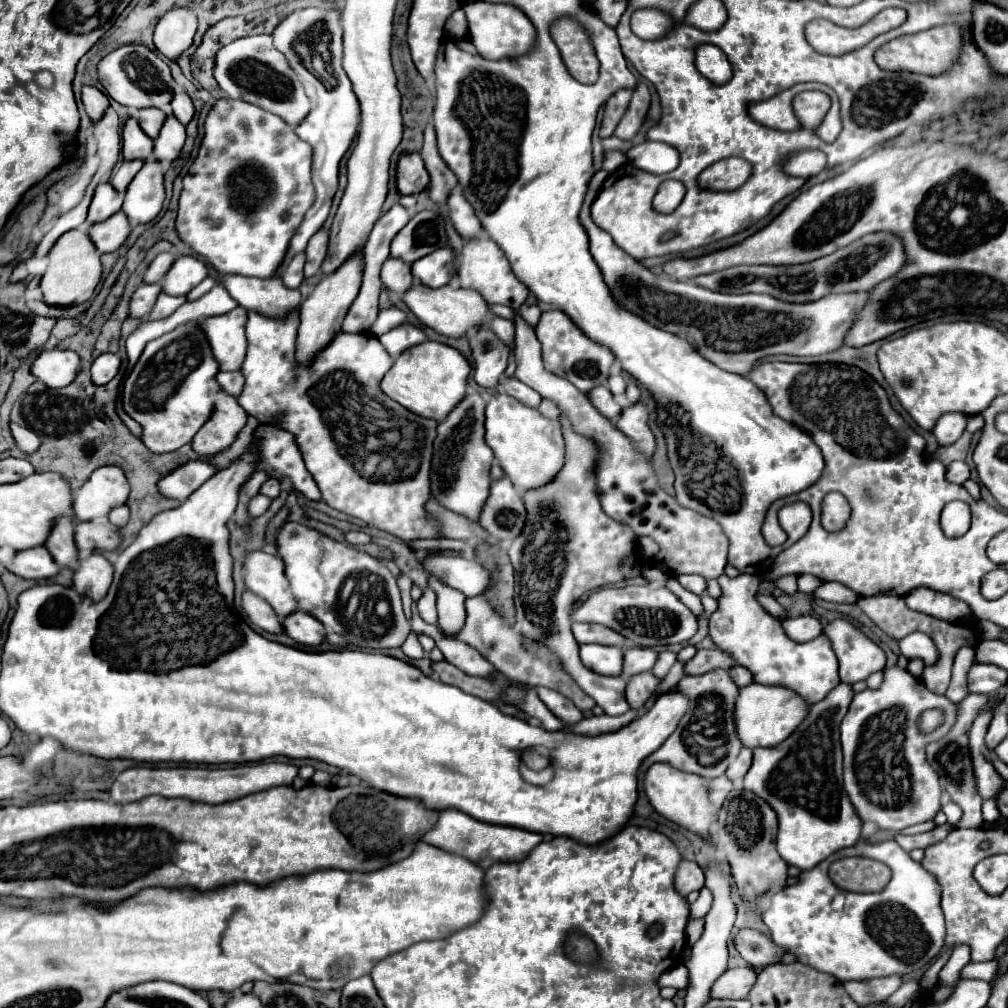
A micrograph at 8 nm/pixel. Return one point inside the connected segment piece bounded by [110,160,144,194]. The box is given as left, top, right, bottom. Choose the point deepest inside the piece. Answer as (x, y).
(128, 170)

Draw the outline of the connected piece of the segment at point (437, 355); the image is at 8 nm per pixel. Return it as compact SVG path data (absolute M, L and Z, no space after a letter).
M426 340L424 344L412 346L398 356L398 360L382 378L380 388L386 396L390 396L410 412L440 422L448 416L450 408L454 408L454 404L458 404L462 396L466 396L468 374L470 364L456 348Z

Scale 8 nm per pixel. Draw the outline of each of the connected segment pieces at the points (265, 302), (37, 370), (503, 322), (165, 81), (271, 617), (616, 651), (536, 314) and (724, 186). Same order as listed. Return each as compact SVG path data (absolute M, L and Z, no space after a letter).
M220 274L220 284L242 306L254 308L266 316L284 316L302 300L298 290L290 290L280 278L250 278L238 274Z
M44 350L38 354L30 366L30 372L44 382L48 388L62 388L64 384L70 384L80 370L80 358L72 350Z
M494 316L492 322L490 322L490 328L494 330L494 334L498 334L500 340L504 340L510 348L512 348L512 340L514 340L514 326L510 320L506 318L500 318L500 316Z
M126 44L104 56L98 64L98 78L112 100L130 108L154 106L166 110L174 96L174 78L168 64L142 44Z
M244 590L244 594L242 594L242 608L248 614L250 622L256 624L258 628L262 628L266 632L272 632L272 634L280 634L282 632L280 618L270 608L270 604L266 604L260 596Z
M580 644L582 664L602 676L620 676L622 674L622 648L616 646L598 646L598 644Z
M526 302L520 306L520 310L518 310L518 312L522 314L522 318L524 318L530 326L536 326L536 324L538 324L538 320L540 320L540 314L542 314L542 310L540 310L536 304L532 304L532 306L530 306L530 304L526 304Z
M726 158L708 166L700 176L698 184L704 190L736 190L752 174L752 166L742 158Z

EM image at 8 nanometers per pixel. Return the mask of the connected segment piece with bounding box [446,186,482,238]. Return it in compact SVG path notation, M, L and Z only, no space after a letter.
M456 186L450 194L448 194L448 218L452 222L452 226L456 228L456 232L464 238L470 236L478 236L478 232L482 232L480 220L474 214L474 208L470 206L470 202L464 198L464 192L460 186Z

